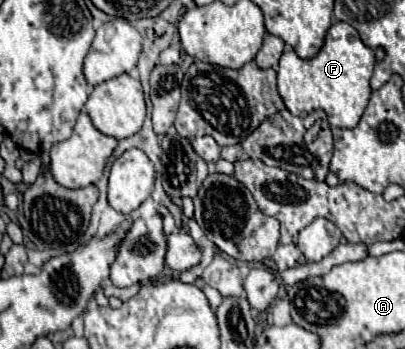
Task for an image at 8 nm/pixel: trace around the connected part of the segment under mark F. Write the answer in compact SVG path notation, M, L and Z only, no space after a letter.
M333 22L327 30L325 44L315 58L299 60L293 48L285 46L277 68L277 88L293 116L305 118L309 112L321 108L327 116L339 118L339 128L353 128L371 98L369 78L373 74L373 66L375 52L361 42L357 30L345 22Z

